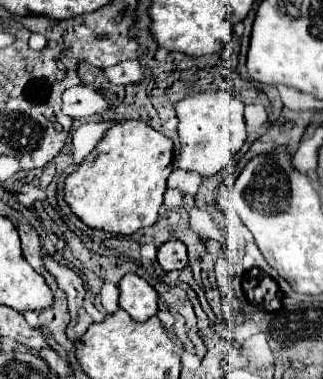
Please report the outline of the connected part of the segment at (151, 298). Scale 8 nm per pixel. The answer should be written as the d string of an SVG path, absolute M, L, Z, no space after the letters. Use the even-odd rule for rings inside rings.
M127 273L119 283L119 305L135 319L147 321L157 313L157 291L139 275Z

